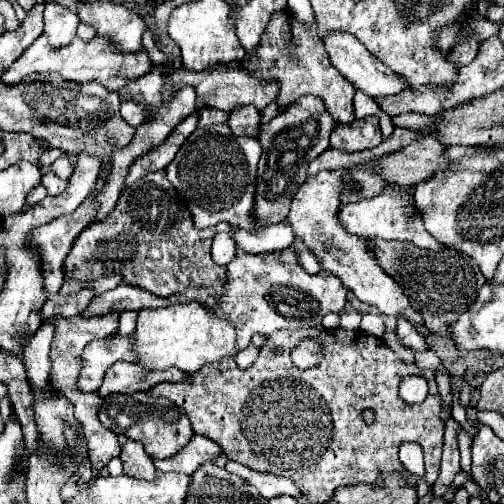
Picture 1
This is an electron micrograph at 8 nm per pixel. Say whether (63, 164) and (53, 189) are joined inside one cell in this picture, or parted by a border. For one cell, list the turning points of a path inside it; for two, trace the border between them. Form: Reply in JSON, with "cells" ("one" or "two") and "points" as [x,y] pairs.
{"cells":"two","points":[[43,176],[45,174],[54,174],[57,178],[63,179],[64,181],[68,181]]}

